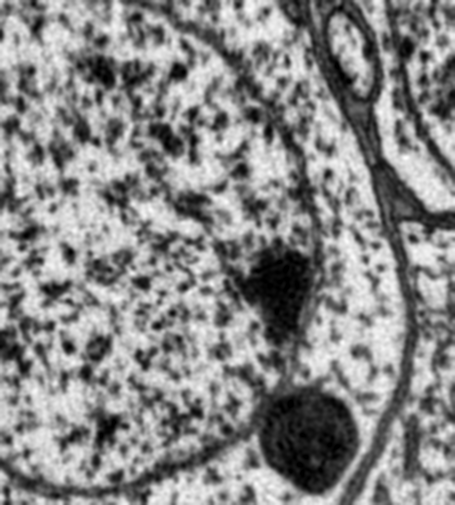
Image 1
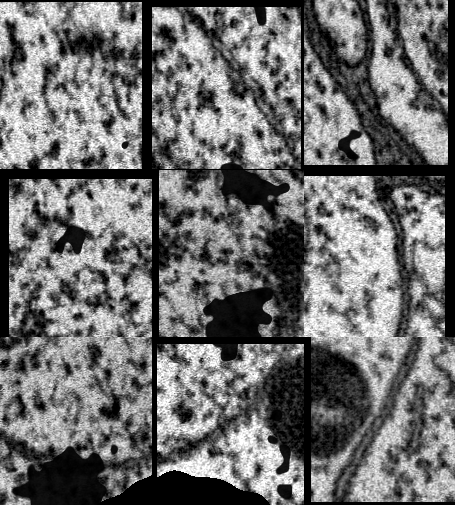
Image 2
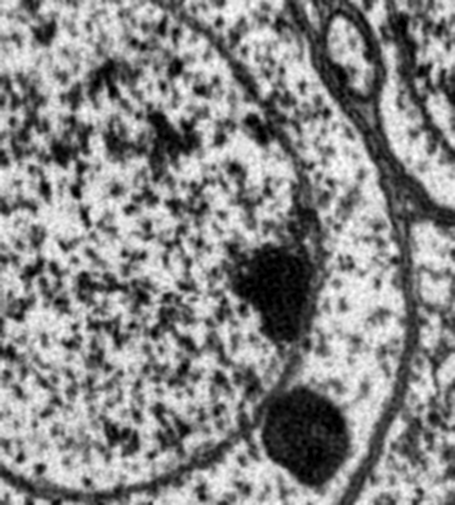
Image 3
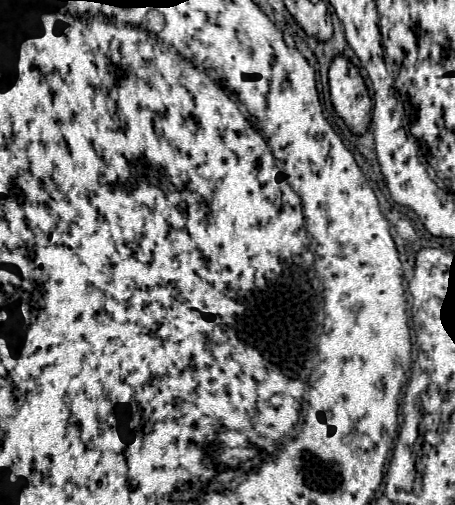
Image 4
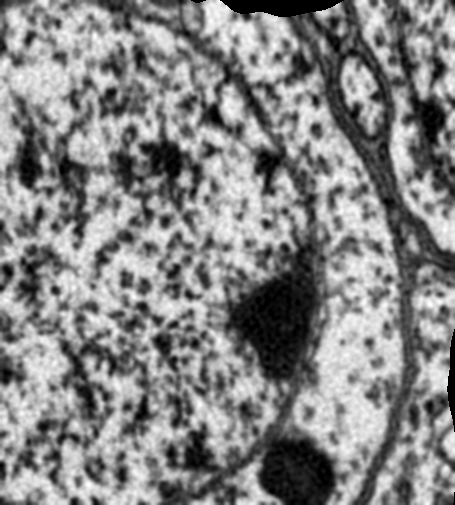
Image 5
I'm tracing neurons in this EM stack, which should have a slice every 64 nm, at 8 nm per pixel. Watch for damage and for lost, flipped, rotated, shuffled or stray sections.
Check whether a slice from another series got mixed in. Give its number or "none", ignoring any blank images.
none

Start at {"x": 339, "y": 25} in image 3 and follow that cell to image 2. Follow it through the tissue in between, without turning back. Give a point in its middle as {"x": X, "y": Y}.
{"x": 337, "y": 13}

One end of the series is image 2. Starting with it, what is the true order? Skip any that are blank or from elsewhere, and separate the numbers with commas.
2, 1, 3, 5, 4

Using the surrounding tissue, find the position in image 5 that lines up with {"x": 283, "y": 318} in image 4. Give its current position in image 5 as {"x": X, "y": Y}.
{"x": 283, "y": 317}

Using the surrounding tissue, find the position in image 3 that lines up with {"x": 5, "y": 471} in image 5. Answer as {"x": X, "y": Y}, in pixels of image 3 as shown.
{"x": 13, "y": 451}

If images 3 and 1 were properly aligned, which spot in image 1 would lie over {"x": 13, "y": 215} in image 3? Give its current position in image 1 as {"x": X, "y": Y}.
{"x": 7, "y": 212}

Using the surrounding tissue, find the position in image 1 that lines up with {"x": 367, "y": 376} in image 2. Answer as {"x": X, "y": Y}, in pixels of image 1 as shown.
{"x": 358, "y": 410}

